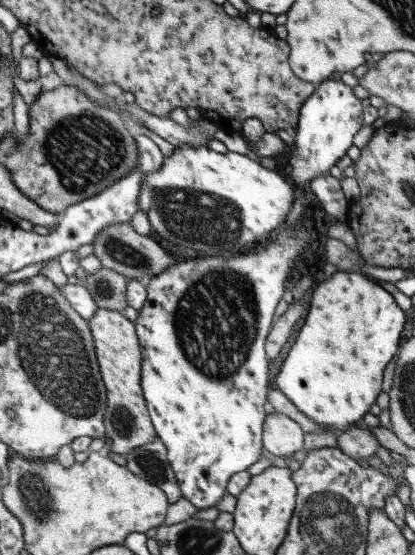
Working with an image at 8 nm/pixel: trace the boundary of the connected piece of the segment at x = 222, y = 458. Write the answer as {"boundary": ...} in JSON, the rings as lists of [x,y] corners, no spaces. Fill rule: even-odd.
{"boundary":[[[287,217],[287,225],[275,231],[275,245],[269,241],[255,253],[229,259],[189,259],[145,283],[147,301],[133,323],[143,357],[141,391],[151,425],[167,449],[167,463],[175,473],[181,495],[195,509],[215,507],[225,497],[229,479],[247,471],[263,455],[261,435],[267,417],[263,405],[271,387],[267,381],[269,359],[263,349],[283,289],[297,275],[293,271],[293,259],[297,259],[307,239],[305,227],[295,225],[297,217]]]}

